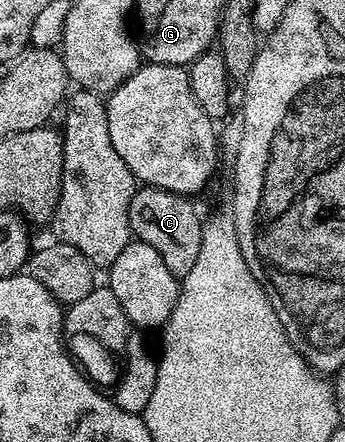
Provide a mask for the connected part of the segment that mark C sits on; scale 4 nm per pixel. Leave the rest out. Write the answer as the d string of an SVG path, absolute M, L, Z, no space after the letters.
M147 185L136 190L130 201L130 229L133 236L156 250L166 269L177 277L183 277L194 269L194 261L198 261L198 253L202 250L204 223L192 202L189 196Z

